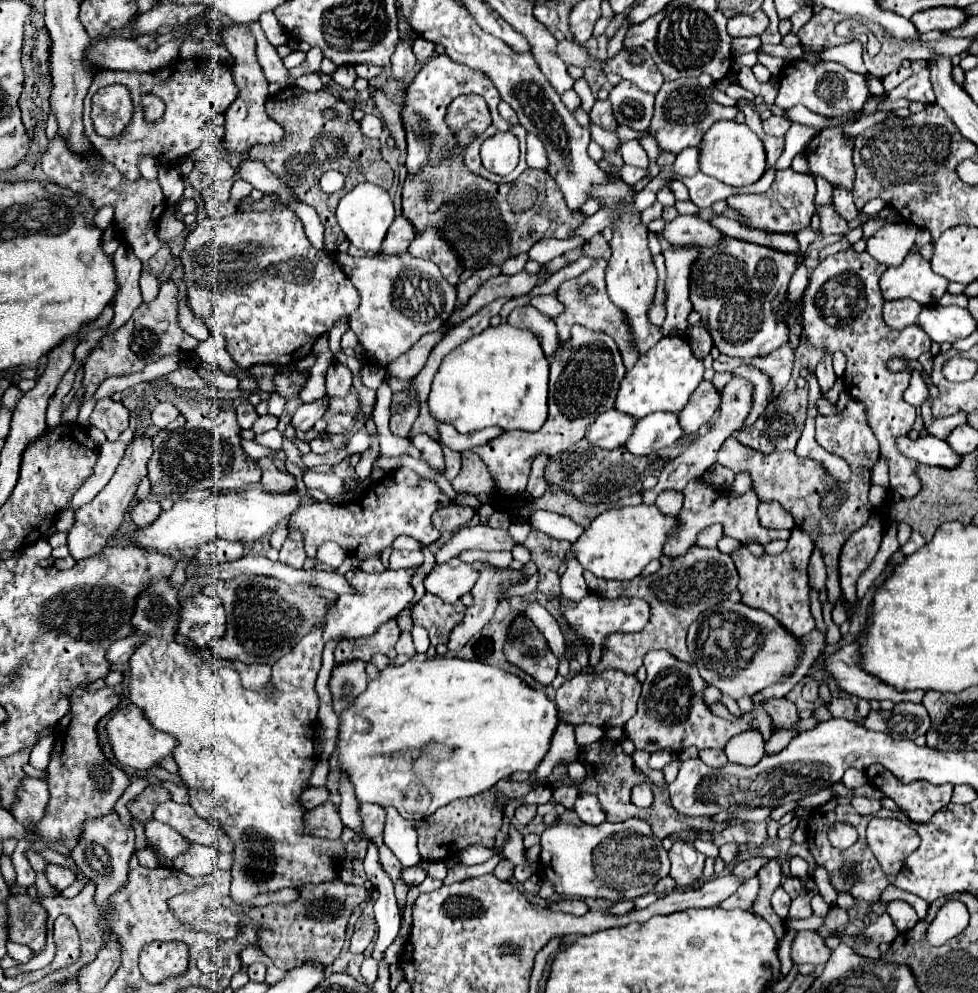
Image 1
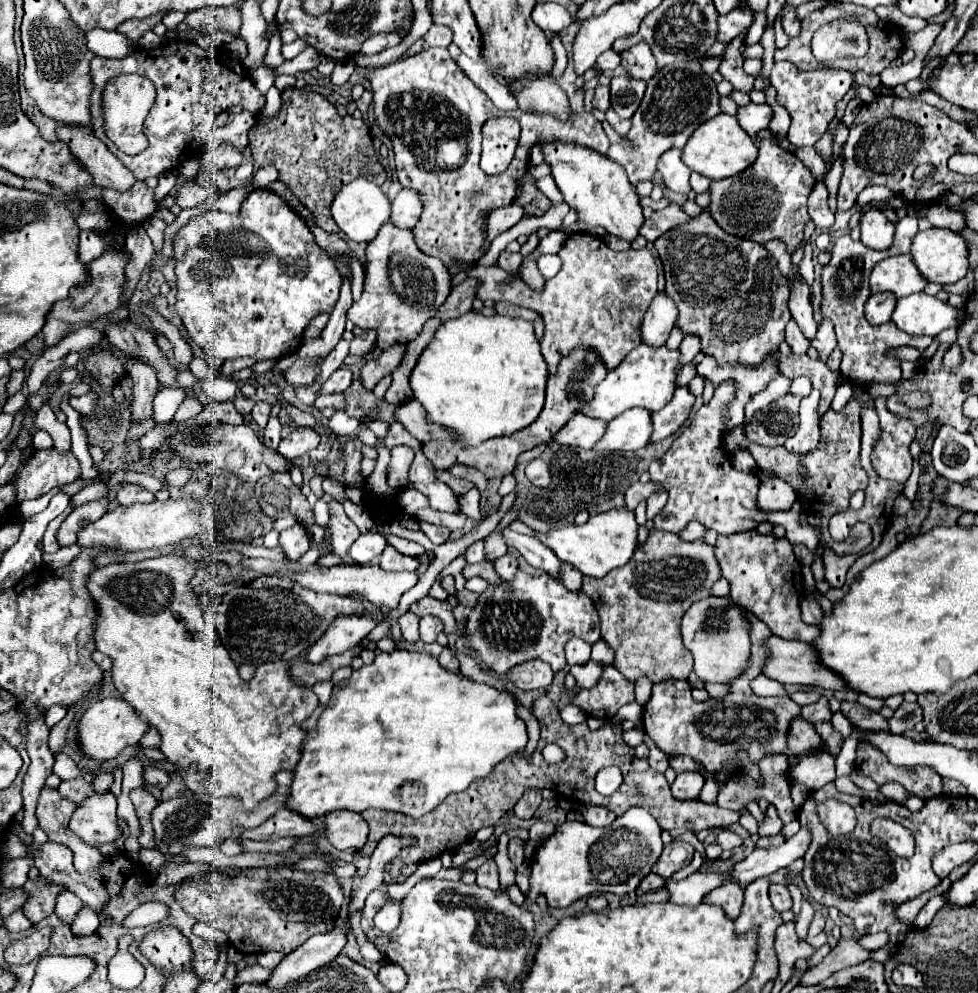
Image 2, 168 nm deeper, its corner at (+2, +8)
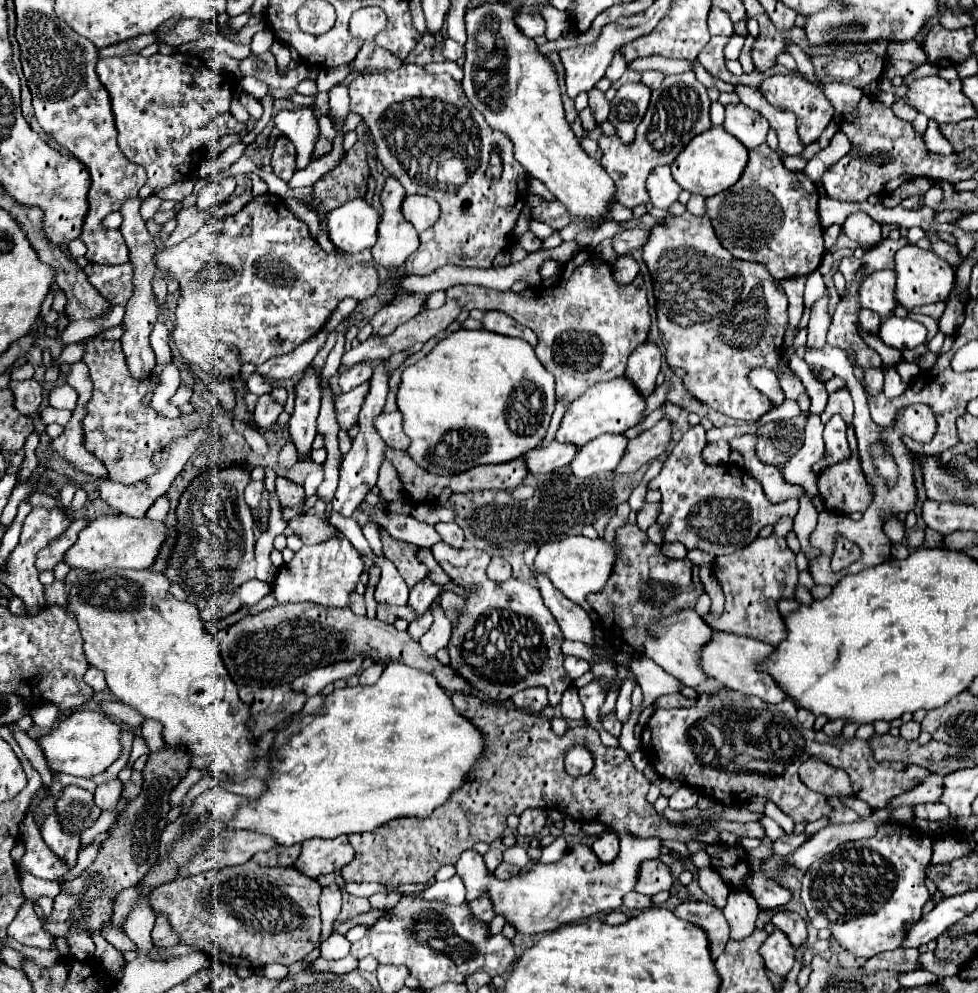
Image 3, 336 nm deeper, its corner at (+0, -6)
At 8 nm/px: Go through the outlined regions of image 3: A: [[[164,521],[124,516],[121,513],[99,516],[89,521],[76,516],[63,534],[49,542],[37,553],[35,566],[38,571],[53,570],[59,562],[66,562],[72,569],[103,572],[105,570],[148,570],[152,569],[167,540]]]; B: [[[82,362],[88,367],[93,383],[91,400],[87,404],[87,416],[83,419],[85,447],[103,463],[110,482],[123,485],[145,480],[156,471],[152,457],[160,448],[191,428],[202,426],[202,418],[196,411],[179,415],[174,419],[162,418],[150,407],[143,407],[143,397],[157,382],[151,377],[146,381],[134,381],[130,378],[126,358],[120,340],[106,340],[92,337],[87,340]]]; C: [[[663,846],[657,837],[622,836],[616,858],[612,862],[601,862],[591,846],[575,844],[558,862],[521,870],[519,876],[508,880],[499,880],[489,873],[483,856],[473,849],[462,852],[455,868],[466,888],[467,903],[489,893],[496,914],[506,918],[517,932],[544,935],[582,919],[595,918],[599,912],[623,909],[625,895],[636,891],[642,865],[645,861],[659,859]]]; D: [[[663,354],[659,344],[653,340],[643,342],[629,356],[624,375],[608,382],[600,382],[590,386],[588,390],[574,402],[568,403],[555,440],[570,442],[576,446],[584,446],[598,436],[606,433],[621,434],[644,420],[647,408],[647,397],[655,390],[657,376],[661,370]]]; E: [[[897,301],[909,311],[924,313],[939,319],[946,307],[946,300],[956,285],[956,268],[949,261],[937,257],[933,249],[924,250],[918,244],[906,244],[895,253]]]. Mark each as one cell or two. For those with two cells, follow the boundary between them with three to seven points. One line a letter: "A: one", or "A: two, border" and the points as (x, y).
A: two, border (90, 521), (77, 535), (72, 546), (64, 554), (64, 560)
B: one
C: one
D: two, border (624, 376), (629, 377), (646, 397)
E: two, border (945, 301), (927, 303), (918, 306), (915, 310)

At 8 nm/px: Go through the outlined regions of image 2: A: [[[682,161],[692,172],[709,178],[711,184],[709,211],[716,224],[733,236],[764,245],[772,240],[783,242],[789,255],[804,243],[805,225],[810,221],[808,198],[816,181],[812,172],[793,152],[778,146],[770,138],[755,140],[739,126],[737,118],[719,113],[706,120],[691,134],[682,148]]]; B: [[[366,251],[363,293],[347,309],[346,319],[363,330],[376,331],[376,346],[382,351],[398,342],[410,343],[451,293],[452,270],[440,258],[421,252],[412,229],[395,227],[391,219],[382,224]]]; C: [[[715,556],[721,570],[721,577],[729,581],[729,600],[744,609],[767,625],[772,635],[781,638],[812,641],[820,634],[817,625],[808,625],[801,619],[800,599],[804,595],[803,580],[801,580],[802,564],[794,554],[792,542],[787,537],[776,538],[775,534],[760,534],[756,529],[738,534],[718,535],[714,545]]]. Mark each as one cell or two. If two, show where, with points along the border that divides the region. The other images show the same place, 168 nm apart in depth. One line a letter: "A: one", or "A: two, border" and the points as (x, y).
A: two, border (757, 140), (757, 154), (753, 163), (738, 174), (712, 181)
B: one
C: one

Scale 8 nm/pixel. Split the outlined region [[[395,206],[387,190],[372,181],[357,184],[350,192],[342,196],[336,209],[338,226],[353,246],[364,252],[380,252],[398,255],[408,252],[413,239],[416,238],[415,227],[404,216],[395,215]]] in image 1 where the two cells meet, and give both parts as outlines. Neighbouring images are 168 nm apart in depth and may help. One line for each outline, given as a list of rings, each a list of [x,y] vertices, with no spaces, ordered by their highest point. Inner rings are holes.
[[[372,181],[357,184],[350,192],[342,196],[336,209],[338,226],[353,246],[364,252],[380,252],[383,239],[395,220],[395,206],[387,190]]]
[[[396,216],[381,246],[380,253],[398,255],[408,252],[413,239],[416,238],[415,227],[404,216]]]

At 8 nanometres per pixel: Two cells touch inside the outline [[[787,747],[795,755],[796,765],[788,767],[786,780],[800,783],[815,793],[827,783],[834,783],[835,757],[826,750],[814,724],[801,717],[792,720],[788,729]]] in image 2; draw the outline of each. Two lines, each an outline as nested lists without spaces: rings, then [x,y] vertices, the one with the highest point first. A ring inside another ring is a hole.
[[[801,717],[792,720],[790,729],[788,729],[787,747],[796,758],[816,750],[826,750],[826,744],[815,731],[814,724]]]
[[[816,750],[796,759],[796,765],[788,767],[786,780],[800,783],[815,793],[827,783],[834,783],[835,757],[828,750]]]

